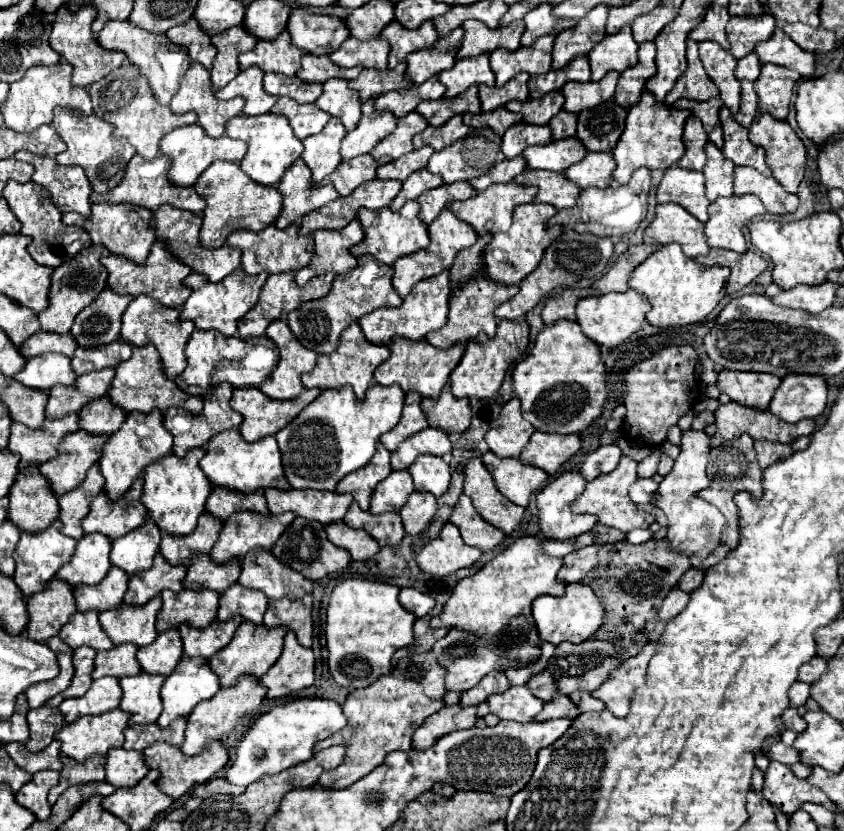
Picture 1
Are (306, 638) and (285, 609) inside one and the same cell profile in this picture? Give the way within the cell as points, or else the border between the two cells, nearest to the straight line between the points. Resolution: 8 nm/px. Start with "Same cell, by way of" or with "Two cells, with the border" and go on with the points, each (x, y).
Same cell, by way of (301, 617)

